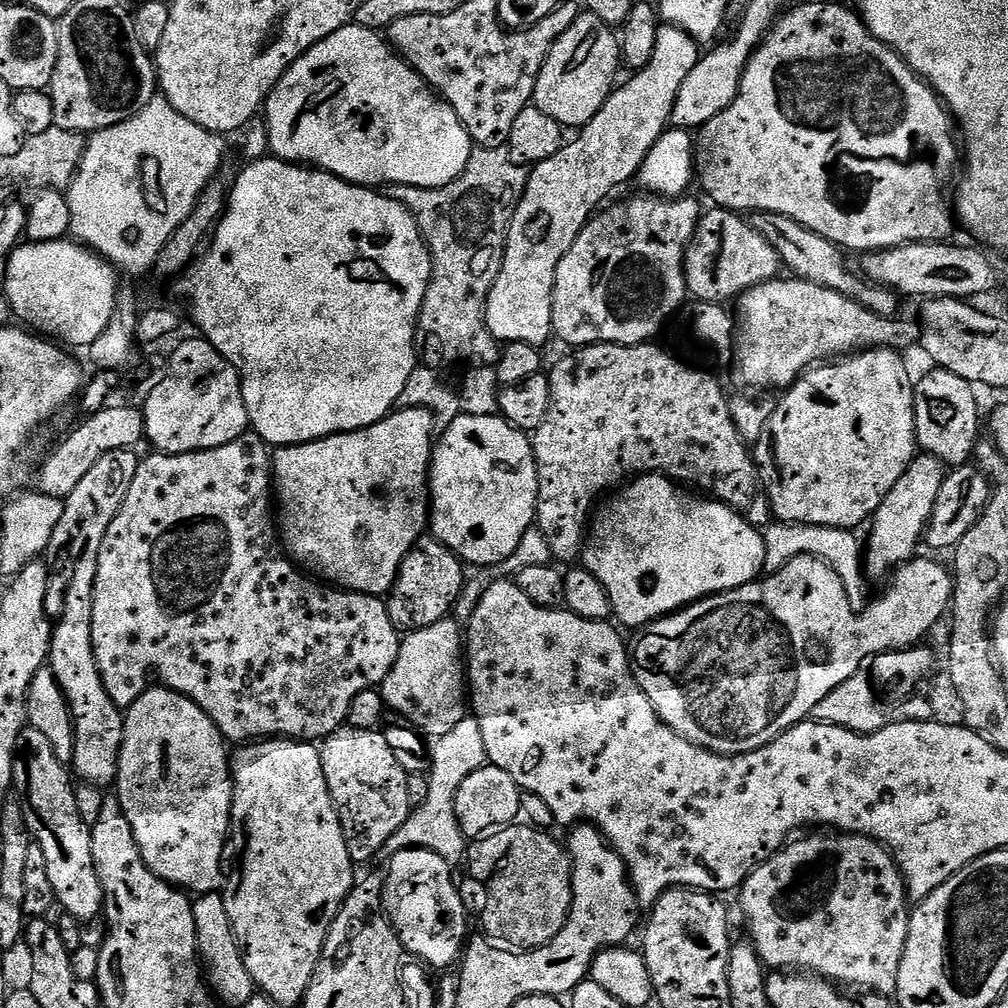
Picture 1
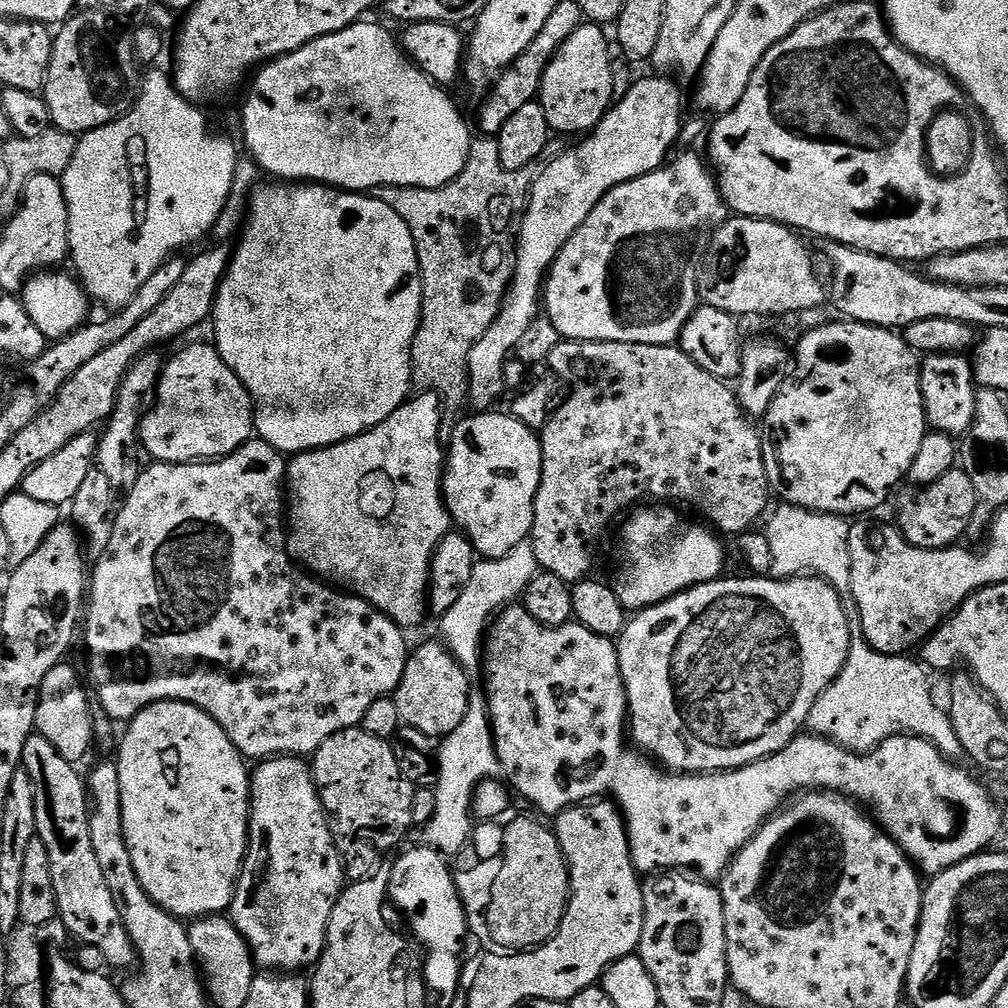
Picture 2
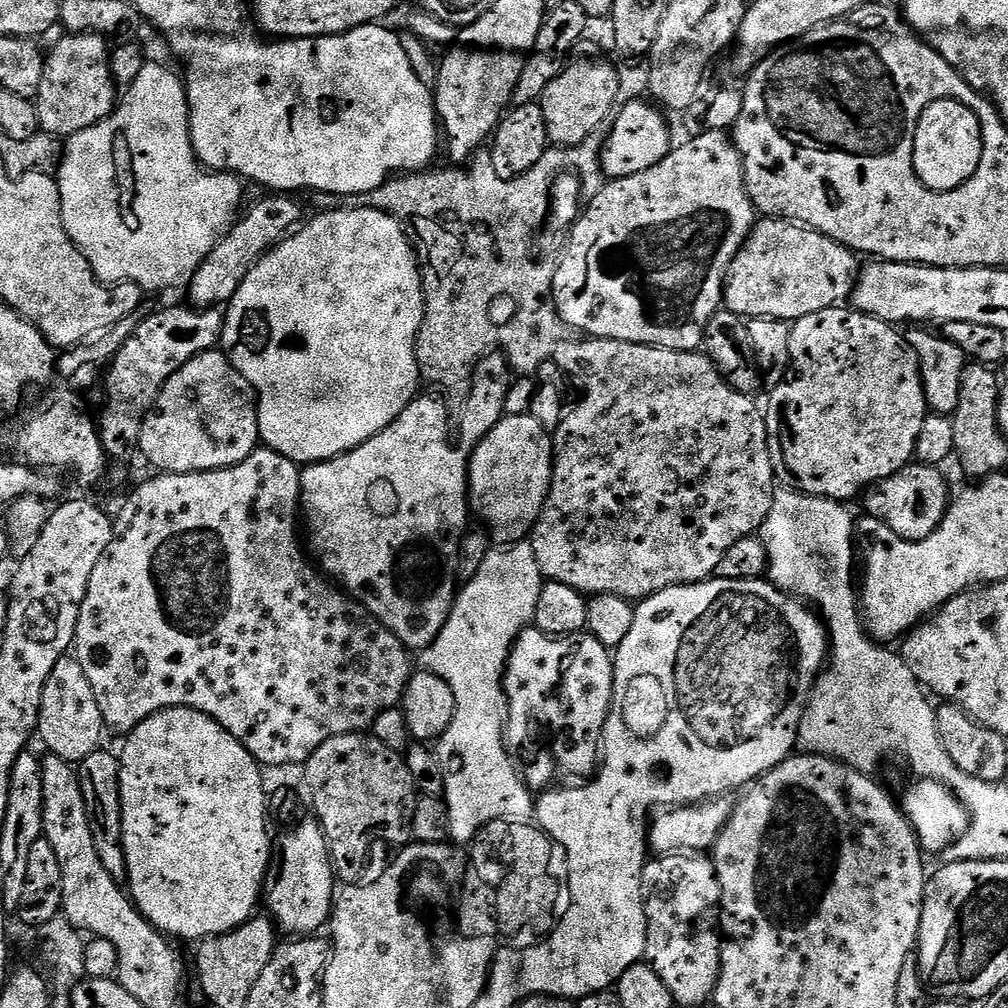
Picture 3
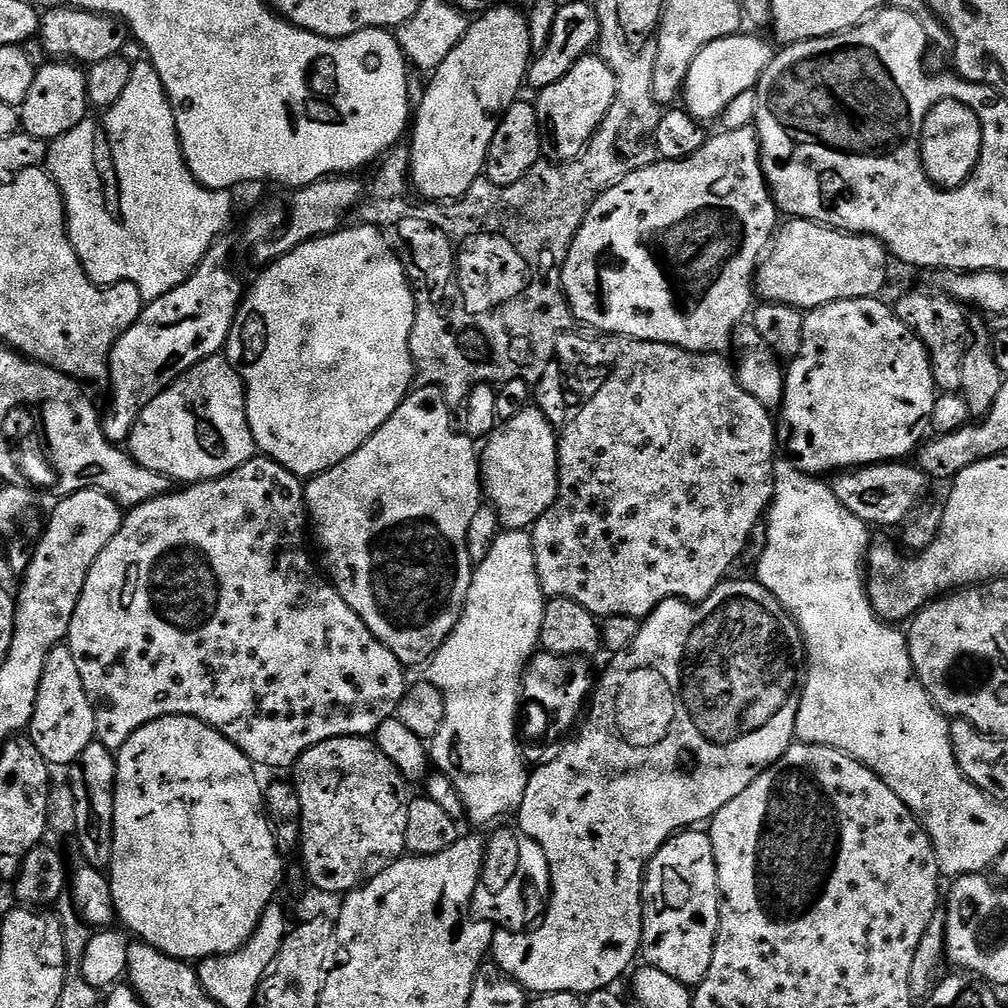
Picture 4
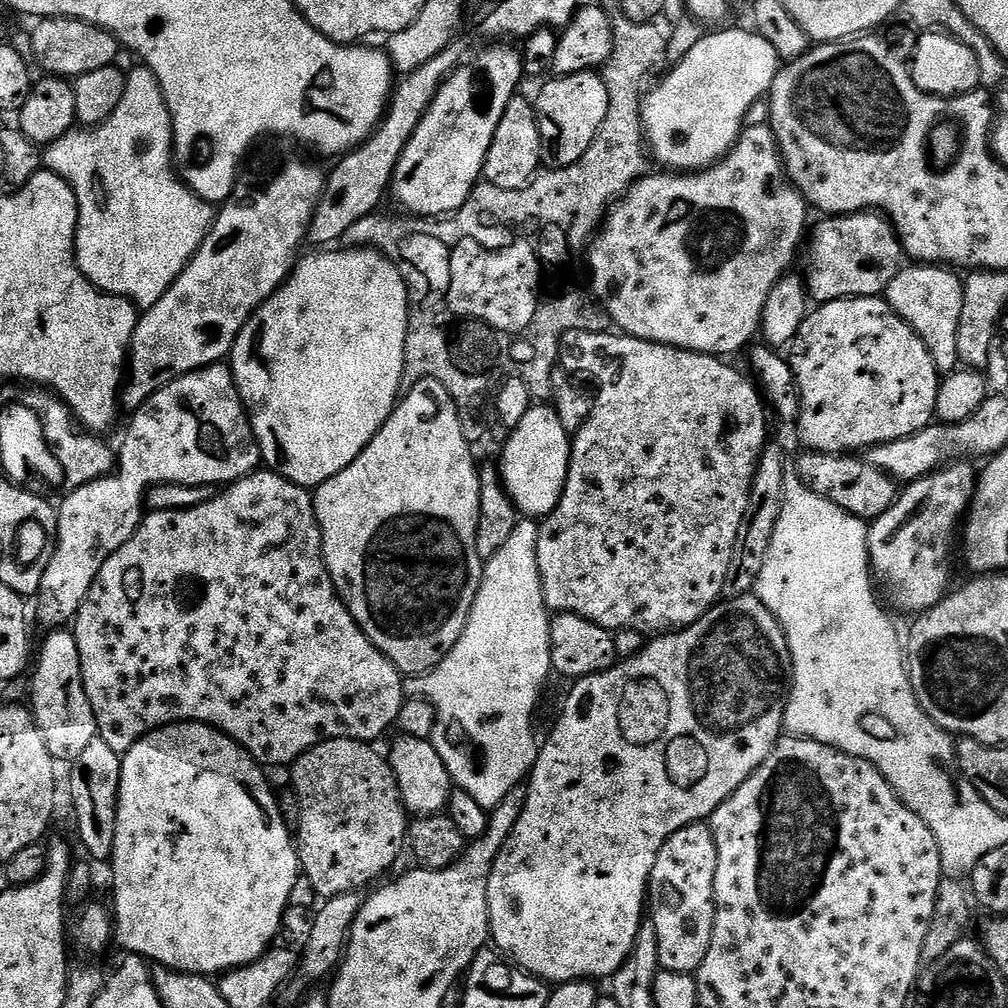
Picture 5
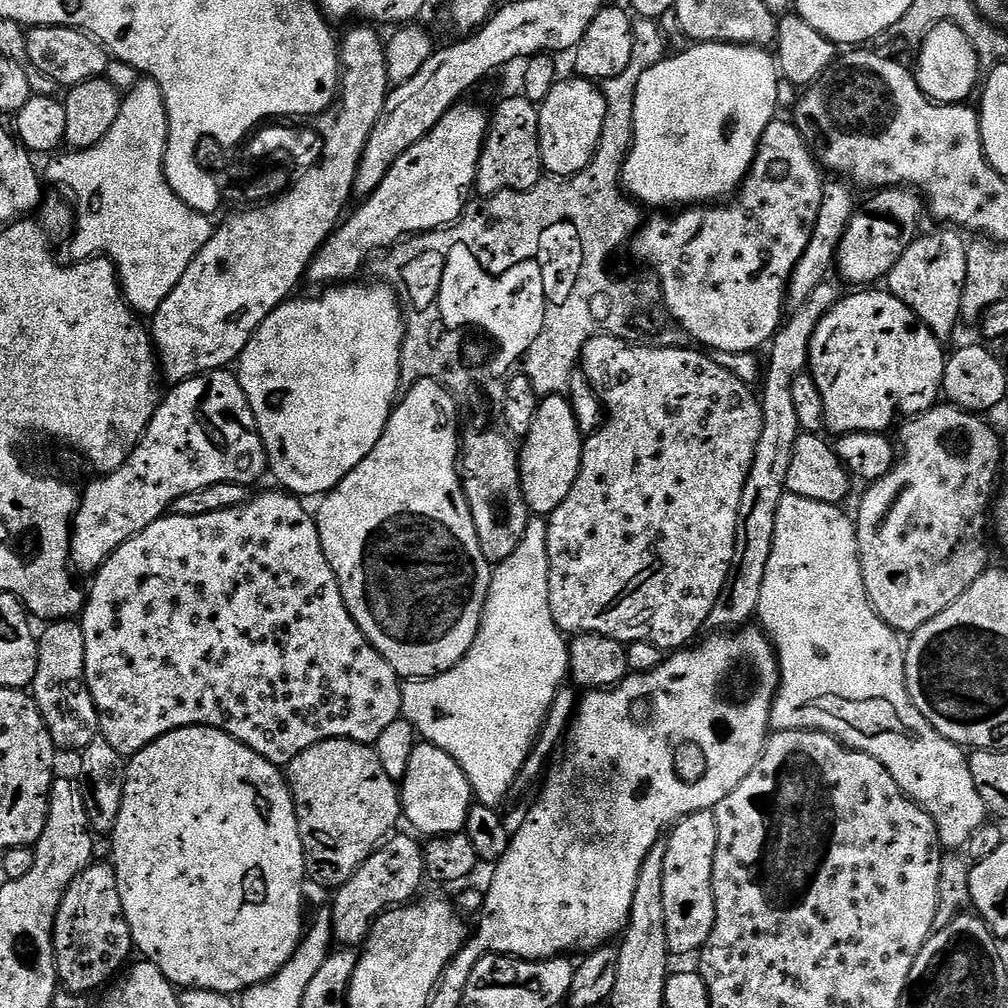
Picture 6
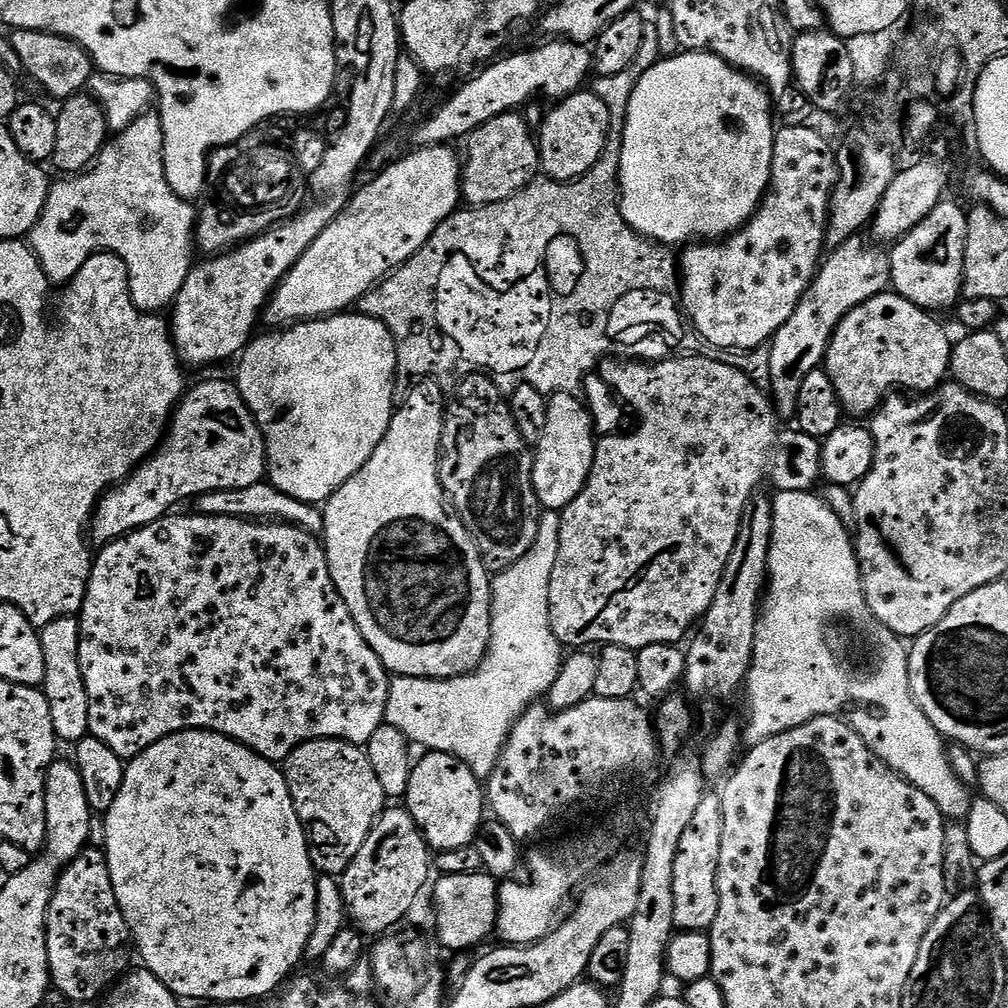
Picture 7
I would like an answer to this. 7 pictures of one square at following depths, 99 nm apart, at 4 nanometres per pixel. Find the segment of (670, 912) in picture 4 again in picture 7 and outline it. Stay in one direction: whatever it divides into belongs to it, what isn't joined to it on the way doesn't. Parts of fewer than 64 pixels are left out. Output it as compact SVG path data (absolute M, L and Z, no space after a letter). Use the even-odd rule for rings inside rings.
M716 794L705 795L704 800L694 813L682 842L678 842L678 858L674 858L674 922L680 932L707 933L714 918L718 918L718 854L722 854L722 806Z

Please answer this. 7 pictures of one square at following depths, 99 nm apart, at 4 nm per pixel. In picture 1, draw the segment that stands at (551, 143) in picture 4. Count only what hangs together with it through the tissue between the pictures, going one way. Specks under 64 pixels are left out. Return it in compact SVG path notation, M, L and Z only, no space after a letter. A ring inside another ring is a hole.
M585 11L576 19L574 26L554 42L538 74L532 104L542 110L542 114L550 114L550 118L565 129L579 130L594 118L594 114L598 114L598 110L602 110L611 97L619 68L622 68L620 41L613 25Z

